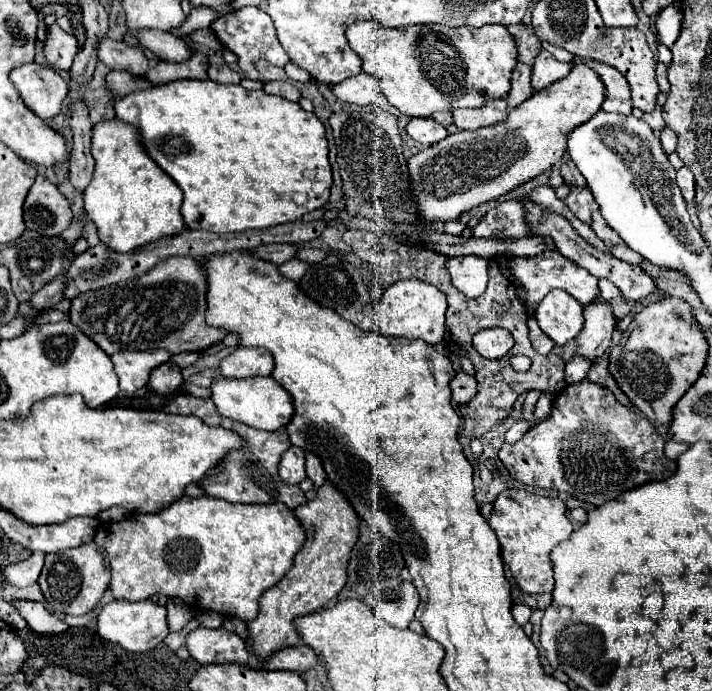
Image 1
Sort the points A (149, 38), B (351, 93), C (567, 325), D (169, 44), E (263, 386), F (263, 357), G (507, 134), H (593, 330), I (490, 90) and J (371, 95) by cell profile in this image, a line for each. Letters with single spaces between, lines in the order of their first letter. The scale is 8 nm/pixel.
A D
B J
C
E
F
G
H
I

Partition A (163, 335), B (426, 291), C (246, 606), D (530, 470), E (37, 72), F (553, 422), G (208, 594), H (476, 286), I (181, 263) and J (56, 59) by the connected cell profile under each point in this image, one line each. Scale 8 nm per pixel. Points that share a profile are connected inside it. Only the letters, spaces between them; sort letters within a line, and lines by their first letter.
A I
B
C G
D F
E
H
J

